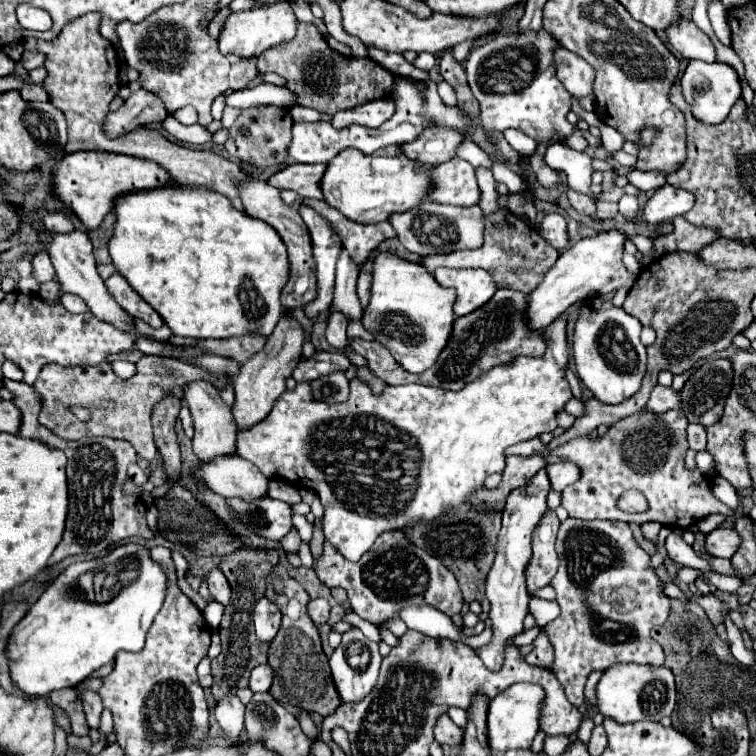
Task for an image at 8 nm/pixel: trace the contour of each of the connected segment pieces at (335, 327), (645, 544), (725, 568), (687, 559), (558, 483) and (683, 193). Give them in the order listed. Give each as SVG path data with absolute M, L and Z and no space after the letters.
M342 312L330 314L328 328L326 328L326 340L338 350L344 350L346 346L346 326L348 326L348 318Z
M630 524L630 528L632 528L632 532L634 532L634 538L636 538L636 542L652 556L654 552L656 552L656 548L654 548L654 542L650 542L648 538L644 538L644 534L642 534L642 530L640 530L640 526L638 524Z
M708 558L708 564L710 564L710 568L714 570L714 572L718 572L718 574L734 574L734 568L732 568L732 564L730 564L730 560L722 560L722 558Z
M670 534L666 540L666 550L668 550L668 556L674 562L678 562L680 566L688 566L688 568L696 568L696 570L702 568L702 558L698 558L696 552L692 550L692 546L688 546L680 536Z
M558 462L558 464L550 464L546 466L548 470L548 478L554 490L562 492L568 484L576 482L580 478L580 468L576 468L576 464L572 462Z
M664 184L648 200L648 204L644 208L644 220L652 222L652 224L670 222L676 216L684 216L692 206L694 206L692 192Z

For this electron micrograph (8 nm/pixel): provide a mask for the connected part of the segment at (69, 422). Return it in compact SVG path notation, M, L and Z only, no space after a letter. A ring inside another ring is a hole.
M144 356L138 362L138 372L130 380L118 378L108 362L96 366L70 366L70 368L64 368L60 364L48 364L42 368L34 384L36 392L42 396L42 412L38 422L68 442L80 440L84 436L108 436L114 440L128 440L136 448L140 458L152 460L158 450L154 444L154 434L150 424L152 408L166 394L174 394L176 398L184 400L184 386L196 380L210 382L214 384L216 390L222 390L232 382L228 374L212 374L192 364L174 358L162 358L162 356ZM70 406L88 408L92 414L90 422L80 422L68 410Z

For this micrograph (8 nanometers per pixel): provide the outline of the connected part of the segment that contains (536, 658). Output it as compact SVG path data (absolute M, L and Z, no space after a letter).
M540 632L540 636L534 640L534 650L526 656L526 662L532 666L548 668L548 670L552 668L552 646L544 632Z

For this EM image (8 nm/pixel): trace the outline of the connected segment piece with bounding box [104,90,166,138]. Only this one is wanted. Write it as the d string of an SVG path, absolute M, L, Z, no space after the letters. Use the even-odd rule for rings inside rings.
M136 90L130 94L130 98L122 104L118 112L108 112L104 120L104 132L106 136L124 136L132 132L134 128L148 126L154 122L162 122L164 116L164 104L158 96L146 90Z

